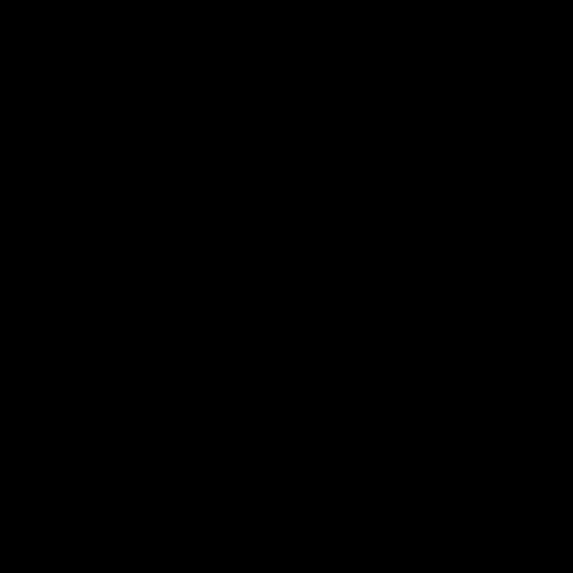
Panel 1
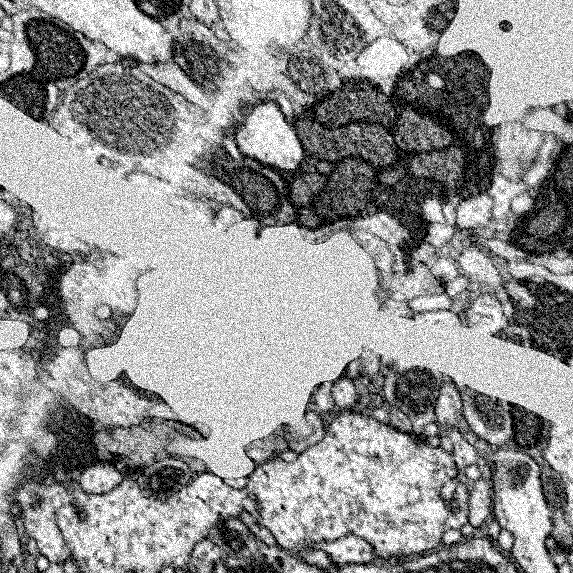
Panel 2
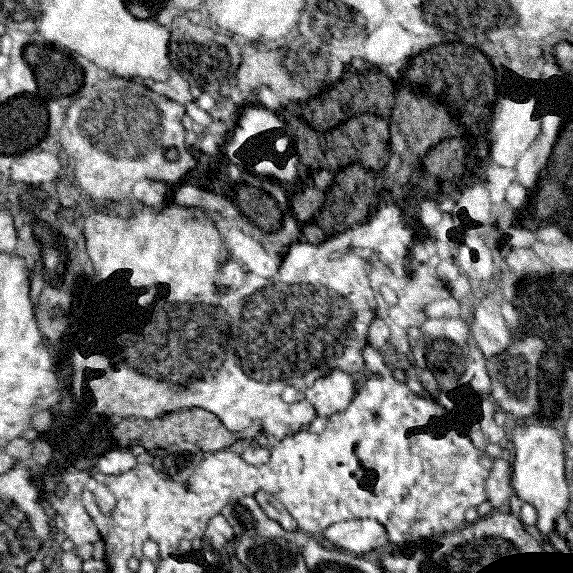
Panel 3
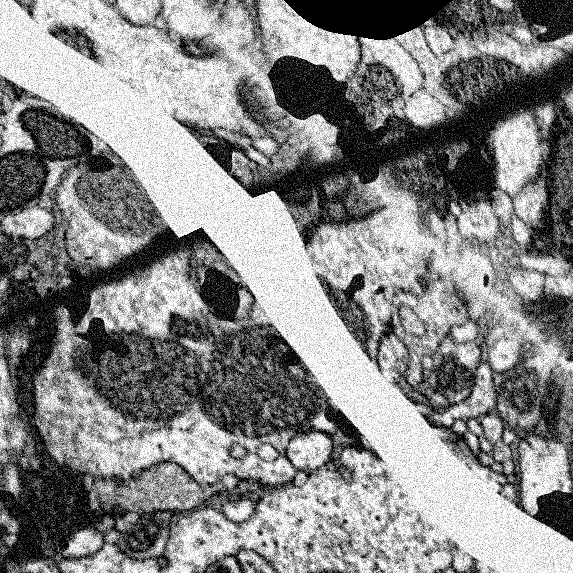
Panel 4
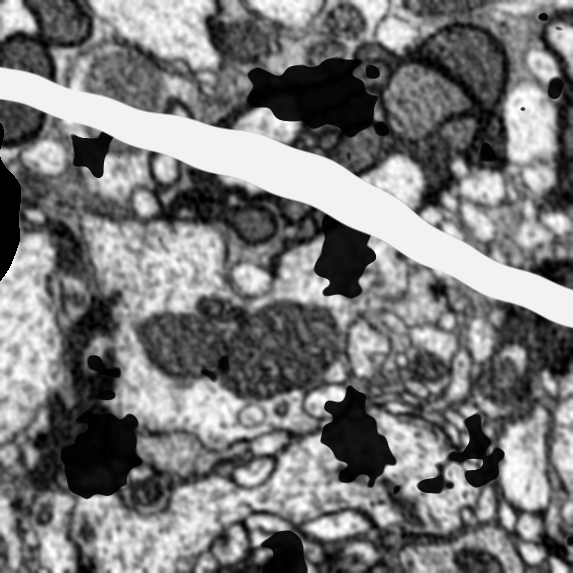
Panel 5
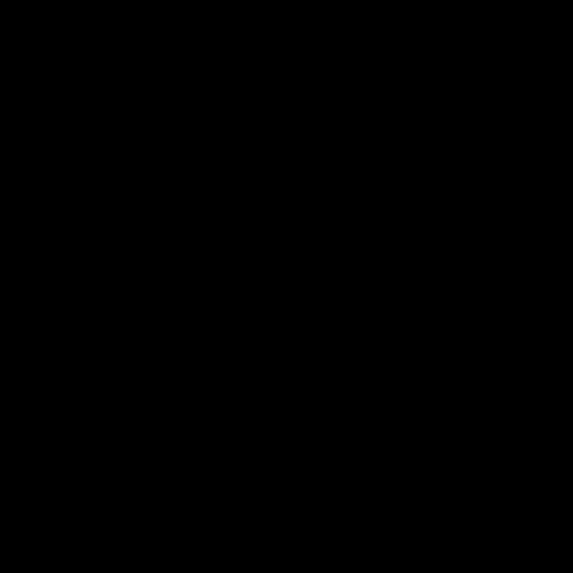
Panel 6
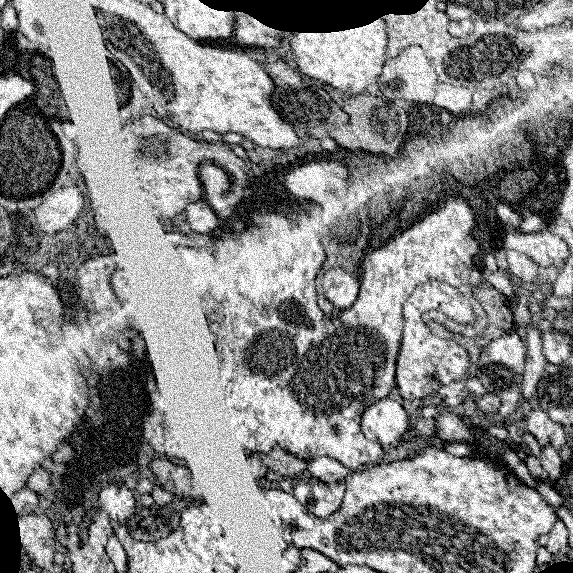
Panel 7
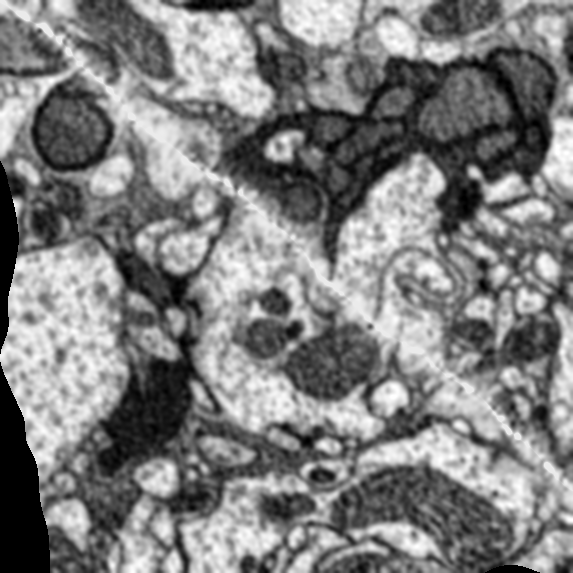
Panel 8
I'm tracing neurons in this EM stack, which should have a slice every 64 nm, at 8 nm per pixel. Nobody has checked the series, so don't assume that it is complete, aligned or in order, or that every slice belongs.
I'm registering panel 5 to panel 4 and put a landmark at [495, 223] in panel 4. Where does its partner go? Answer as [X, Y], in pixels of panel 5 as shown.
[500, 186]

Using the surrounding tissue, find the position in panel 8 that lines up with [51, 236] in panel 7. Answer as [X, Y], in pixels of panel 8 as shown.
[98, 204]

